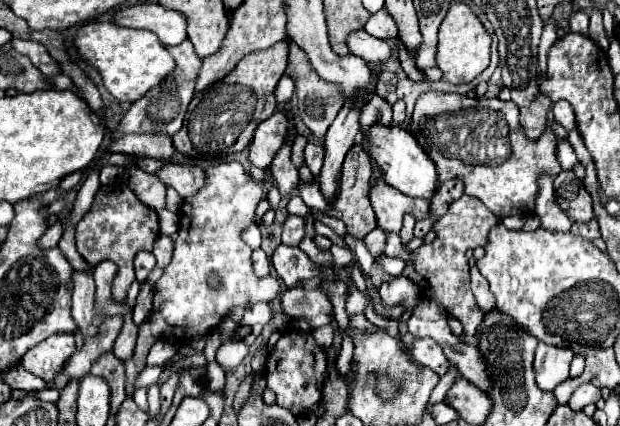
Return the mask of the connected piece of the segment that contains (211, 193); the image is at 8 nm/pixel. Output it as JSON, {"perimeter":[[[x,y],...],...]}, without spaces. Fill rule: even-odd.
{"perimeter":[[[236,160],[210,166],[206,170],[206,186],[196,196],[184,200],[172,262],[154,284],[154,306],[150,318],[156,322],[140,326],[136,354],[124,362],[128,374],[128,396],[134,392],[132,382],[146,366],[152,336],[170,336],[180,338],[180,342],[188,342],[192,338],[206,336],[232,306],[250,308],[256,302],[270,302],[280,294],[280,284],[274,276],[256,278],[250,260],[252,248],[242,240],[242,232],[254,224],[254,210],[258,202],[266,200],[266,194],[272,188],[270,168],[264,172],[264,180],[254,180]],[[210,276],[218,276],[220,284],[216,288],[208,284]]]}

